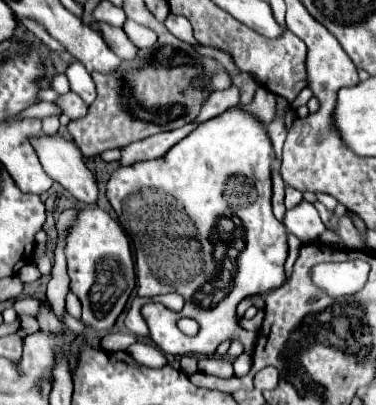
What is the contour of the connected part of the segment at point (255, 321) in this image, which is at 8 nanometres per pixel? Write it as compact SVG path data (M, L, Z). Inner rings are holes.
M260 310L253 319L242 318L239 323L241 327L247 330L258 331L264 320L264 317L265 317L264 310Z

